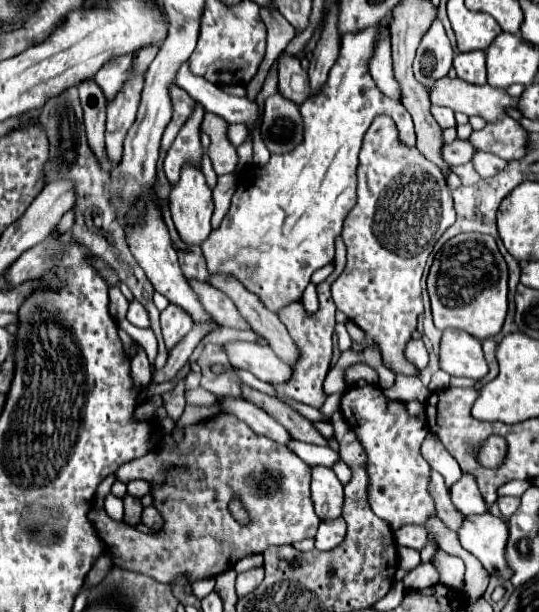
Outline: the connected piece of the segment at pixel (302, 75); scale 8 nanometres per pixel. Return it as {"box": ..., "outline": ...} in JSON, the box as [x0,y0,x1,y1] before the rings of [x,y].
{"box":[278,53,308,105],"outline":[[[282,53],[278,57],[278,91],[292,99],[296,105],[308,99],[308,73],[300,65],[300,57]]]}

